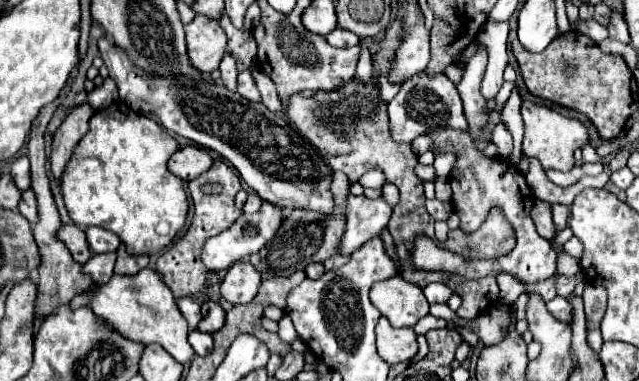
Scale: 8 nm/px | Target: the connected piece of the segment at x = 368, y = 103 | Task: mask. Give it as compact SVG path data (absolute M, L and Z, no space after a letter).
M395 16L391 20L391 24L387 26L383 40L379 40L379 50L373 54L373 60L371 60L373 62L373 74L371 74L371 80L367 84L363 84L361 78L355 76L347 84L339 86L333 92L303 90L301 94L293 94L293 98L289 98L287 118L299 130L299 134L303 138L307 138L313 148L317 148L321 152L323 160L333 170L345 172L349 176L349 180L357 182L361 178L361 174L365 170L369 170L369 166L373 166L373 164L379 166L385 172L387 182L393 182L401 192L401 200L395 206L393 216L391 216L391 220L387 224L387 228L389 228L389 232L393 236L397 258L399 258L401 278L405 278L407 282L417 284L419 288L425 288L429 282L447 284L463 300L461 310L457 310L457 314L461 318L465 318L465 320L471 320L471 318L477 318L479 314L487 312L497 302L499 286L497 286L497 280L493 276L485 276L485 280L465 280L465 278L455 276L455 274L423 272L423 270L415 270L411 266L411 248L413 248L415 234L425 232L429 238L435 240L435 232L433 232L435 220L425 210L423 180L415 174L415 166L419 164L417 154L413 152L411 144L393 142L393 136L389 134L387 106L383 106L383 110L379 108L379 98L381 98L379 80L389 78L389 70L393 66L395 50L403 42L403 32L405 32L403 18Z

